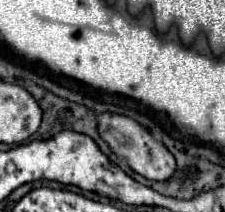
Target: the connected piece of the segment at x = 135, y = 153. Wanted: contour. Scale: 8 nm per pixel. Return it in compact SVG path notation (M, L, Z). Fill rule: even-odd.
M103 113L99 117L99 135L105 139L105 143L111 147L113 153L117 153L119 157L123 157L127 161L127 165L143 175L145 179L151 179L151 181L167 181L173 177L175 169L177 169L177 163L175 163L175 157L163 147L163 143L155 141L153 135L143 129L137 121L133 121L131 117L125 117L125 115L117 115L117 113Z

